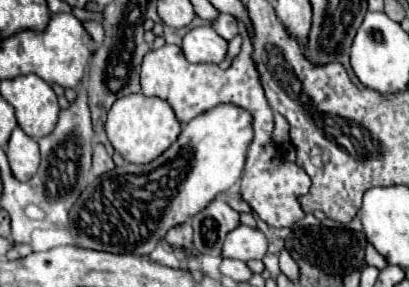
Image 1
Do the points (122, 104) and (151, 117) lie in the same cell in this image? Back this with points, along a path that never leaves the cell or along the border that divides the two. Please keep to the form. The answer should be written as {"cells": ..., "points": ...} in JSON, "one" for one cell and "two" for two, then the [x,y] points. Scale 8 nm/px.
{"cells":"one","points":[[139,104]]}

